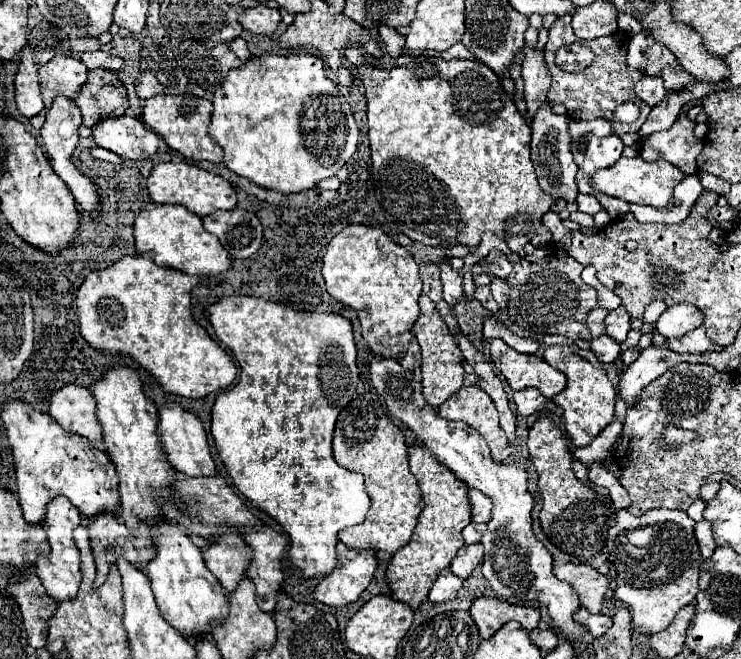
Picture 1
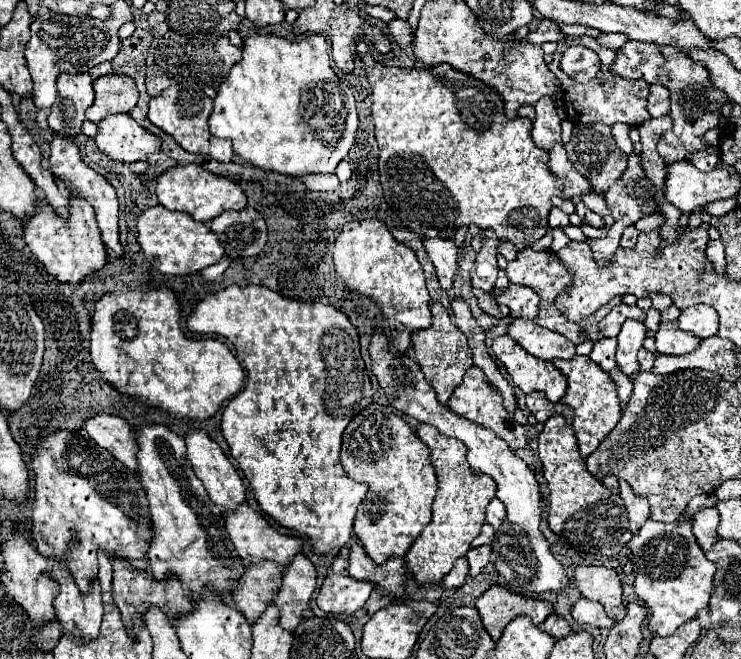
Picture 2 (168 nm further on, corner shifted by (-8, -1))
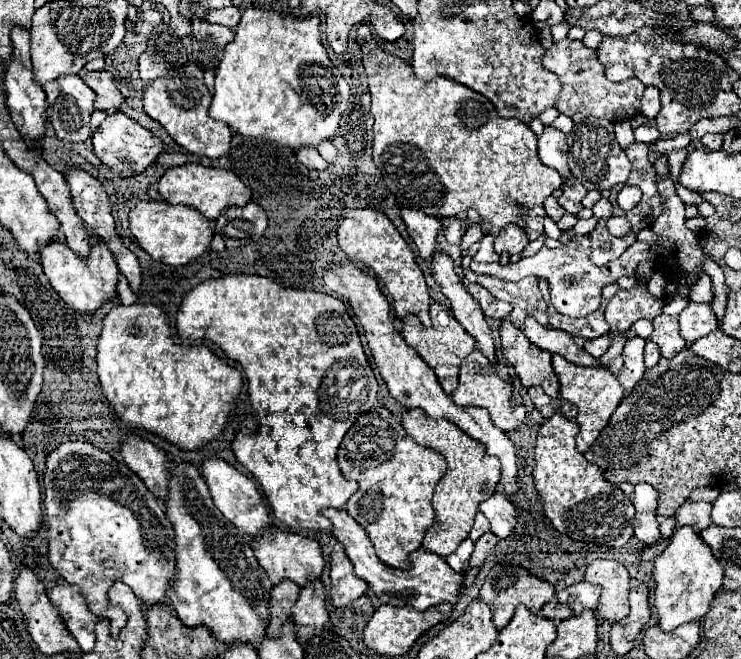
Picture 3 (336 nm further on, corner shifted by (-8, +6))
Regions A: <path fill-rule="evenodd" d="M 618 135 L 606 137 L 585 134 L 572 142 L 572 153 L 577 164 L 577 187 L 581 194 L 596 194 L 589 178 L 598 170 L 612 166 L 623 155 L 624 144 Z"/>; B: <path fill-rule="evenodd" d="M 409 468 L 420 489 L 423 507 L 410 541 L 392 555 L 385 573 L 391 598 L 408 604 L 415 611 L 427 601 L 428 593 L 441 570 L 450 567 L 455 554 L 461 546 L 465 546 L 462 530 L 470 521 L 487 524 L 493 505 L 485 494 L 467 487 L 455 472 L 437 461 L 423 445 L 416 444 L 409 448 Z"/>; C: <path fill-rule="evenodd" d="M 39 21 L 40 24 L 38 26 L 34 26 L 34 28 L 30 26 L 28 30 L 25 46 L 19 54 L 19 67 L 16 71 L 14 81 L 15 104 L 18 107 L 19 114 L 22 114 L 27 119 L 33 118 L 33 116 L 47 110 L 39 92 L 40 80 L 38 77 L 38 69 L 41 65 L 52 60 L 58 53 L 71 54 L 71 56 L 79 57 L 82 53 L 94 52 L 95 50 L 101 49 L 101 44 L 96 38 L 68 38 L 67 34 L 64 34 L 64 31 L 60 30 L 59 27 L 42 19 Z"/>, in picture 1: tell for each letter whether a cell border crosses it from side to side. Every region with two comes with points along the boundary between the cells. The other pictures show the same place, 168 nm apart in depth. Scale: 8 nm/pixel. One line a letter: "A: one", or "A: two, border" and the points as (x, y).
A: one
B: two, border (467, 487), (466, 494), (471, 520)
C: one

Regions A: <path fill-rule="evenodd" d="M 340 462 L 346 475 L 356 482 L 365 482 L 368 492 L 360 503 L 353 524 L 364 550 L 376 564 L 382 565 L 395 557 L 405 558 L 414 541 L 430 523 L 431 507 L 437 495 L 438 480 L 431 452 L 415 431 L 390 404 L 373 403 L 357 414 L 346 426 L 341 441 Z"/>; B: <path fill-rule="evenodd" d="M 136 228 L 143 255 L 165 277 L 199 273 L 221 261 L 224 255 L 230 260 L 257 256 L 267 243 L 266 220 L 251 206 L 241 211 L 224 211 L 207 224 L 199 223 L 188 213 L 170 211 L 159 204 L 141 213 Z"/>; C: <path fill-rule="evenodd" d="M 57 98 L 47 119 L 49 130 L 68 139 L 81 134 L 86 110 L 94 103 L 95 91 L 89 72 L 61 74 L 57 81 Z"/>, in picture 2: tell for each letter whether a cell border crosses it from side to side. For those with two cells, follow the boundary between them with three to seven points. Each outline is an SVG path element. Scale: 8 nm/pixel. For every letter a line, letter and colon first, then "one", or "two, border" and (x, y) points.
A: one
B: two, border (209, 224), (208, 226), (215, 234), (225, 254)
C: one

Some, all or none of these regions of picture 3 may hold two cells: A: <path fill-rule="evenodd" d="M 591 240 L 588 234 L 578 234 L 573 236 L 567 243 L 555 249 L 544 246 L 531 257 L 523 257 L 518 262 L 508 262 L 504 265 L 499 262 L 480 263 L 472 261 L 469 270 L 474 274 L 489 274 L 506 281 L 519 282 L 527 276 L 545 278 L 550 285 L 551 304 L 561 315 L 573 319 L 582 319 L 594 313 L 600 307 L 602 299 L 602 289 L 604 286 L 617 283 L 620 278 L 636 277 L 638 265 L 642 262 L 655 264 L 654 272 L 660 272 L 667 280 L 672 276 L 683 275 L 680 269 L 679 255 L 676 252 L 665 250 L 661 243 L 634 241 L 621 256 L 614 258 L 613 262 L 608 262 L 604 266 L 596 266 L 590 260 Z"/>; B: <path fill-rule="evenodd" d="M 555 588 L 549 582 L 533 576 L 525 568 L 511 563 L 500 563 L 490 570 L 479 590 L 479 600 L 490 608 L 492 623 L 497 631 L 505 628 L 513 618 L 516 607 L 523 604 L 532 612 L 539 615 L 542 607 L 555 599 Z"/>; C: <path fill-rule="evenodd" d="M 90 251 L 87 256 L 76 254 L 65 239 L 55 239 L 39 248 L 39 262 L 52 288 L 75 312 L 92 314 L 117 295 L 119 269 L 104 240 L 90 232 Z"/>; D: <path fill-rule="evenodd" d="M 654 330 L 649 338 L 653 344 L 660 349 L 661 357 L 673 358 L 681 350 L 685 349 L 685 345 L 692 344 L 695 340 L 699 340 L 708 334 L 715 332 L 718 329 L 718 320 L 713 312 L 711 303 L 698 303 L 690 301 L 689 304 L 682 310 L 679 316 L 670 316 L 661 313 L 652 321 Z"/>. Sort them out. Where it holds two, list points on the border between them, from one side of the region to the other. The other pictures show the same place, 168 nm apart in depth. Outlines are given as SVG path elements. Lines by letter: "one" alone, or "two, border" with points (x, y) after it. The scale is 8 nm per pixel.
A: one
B: one
C: one
D: two, border (679, 316), (678, 331), (687, 342)

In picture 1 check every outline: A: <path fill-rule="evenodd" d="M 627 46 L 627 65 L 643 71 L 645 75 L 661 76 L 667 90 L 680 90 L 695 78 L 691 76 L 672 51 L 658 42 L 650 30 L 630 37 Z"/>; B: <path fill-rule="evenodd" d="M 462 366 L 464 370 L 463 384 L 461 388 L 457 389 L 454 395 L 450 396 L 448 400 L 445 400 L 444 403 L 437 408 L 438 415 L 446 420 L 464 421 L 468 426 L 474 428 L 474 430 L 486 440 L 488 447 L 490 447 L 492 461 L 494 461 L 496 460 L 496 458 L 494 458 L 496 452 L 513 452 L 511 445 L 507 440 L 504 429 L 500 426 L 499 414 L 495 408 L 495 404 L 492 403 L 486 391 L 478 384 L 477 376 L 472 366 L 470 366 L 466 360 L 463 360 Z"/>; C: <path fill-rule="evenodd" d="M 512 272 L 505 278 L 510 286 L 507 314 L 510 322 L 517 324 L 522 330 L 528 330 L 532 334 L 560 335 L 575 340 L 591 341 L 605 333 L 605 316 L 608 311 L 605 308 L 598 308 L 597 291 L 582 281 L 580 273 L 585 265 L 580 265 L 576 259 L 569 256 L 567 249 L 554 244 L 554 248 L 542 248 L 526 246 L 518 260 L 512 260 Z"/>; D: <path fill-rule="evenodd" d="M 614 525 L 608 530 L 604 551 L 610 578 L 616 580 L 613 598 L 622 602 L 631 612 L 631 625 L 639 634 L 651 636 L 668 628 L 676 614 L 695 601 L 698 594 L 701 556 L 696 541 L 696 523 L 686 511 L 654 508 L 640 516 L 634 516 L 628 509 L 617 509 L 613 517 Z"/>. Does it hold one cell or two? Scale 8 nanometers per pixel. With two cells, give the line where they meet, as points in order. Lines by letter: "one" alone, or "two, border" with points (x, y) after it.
A: one
B: one
C: two, border (597, 307), (594, 307), (585, 319), (585, 326), (592, 338)
D: one

